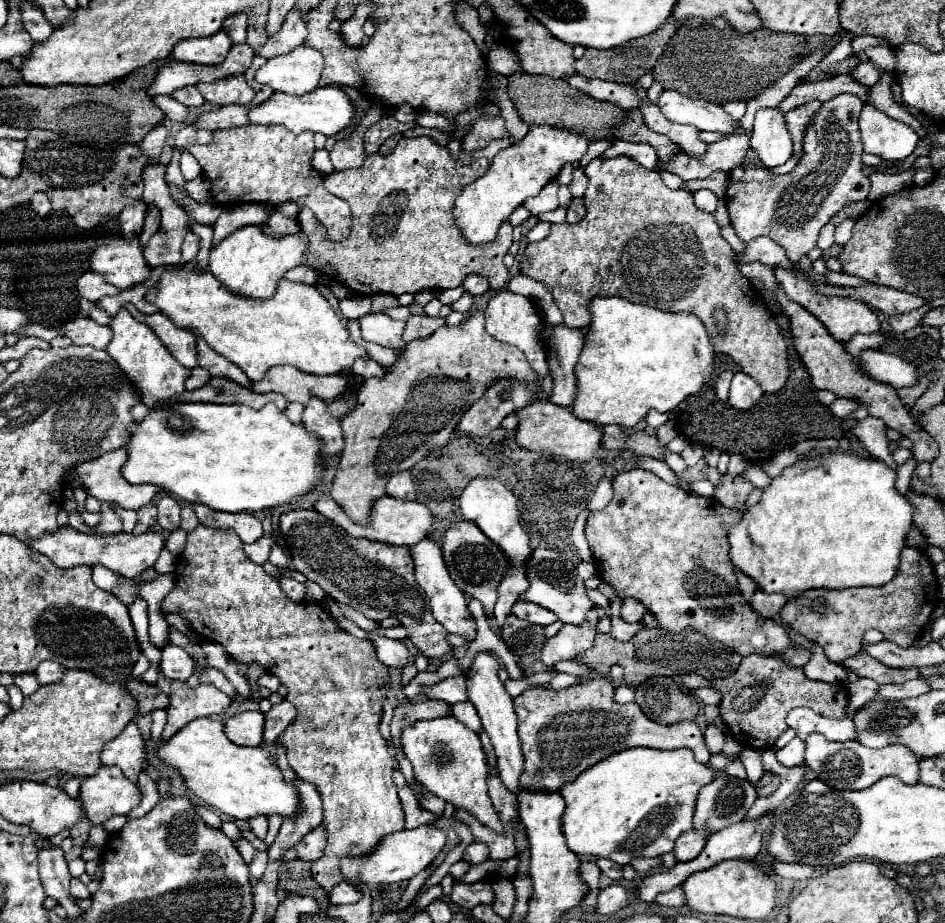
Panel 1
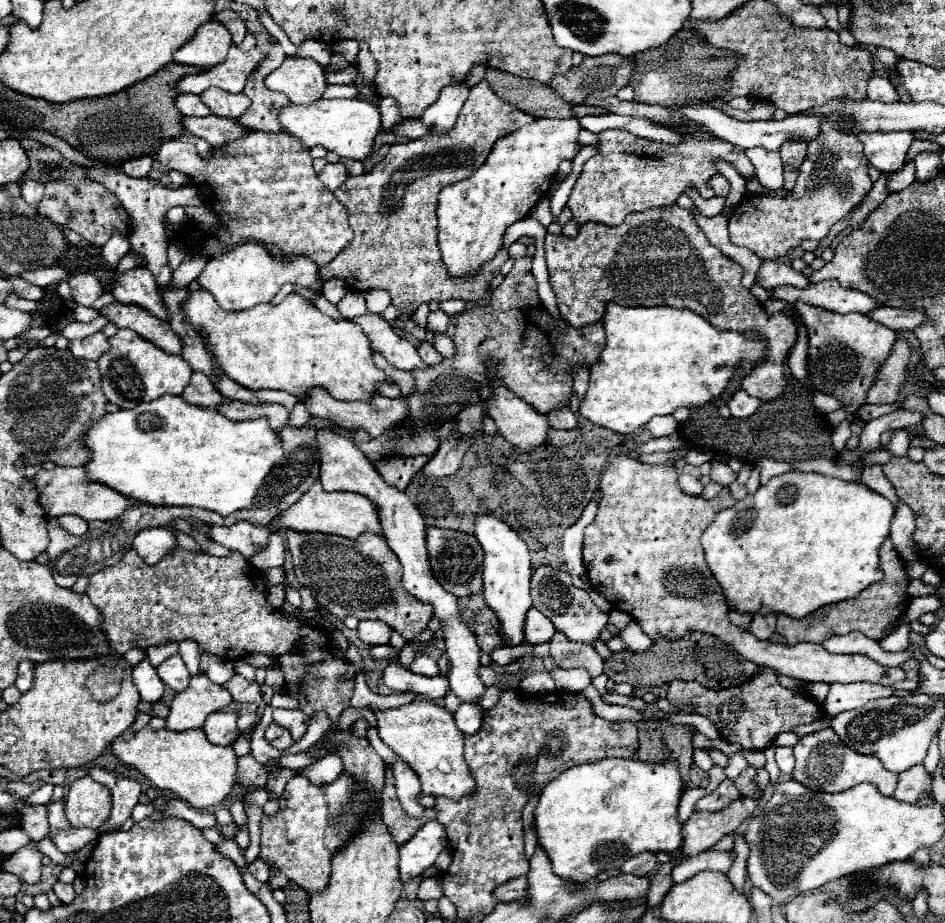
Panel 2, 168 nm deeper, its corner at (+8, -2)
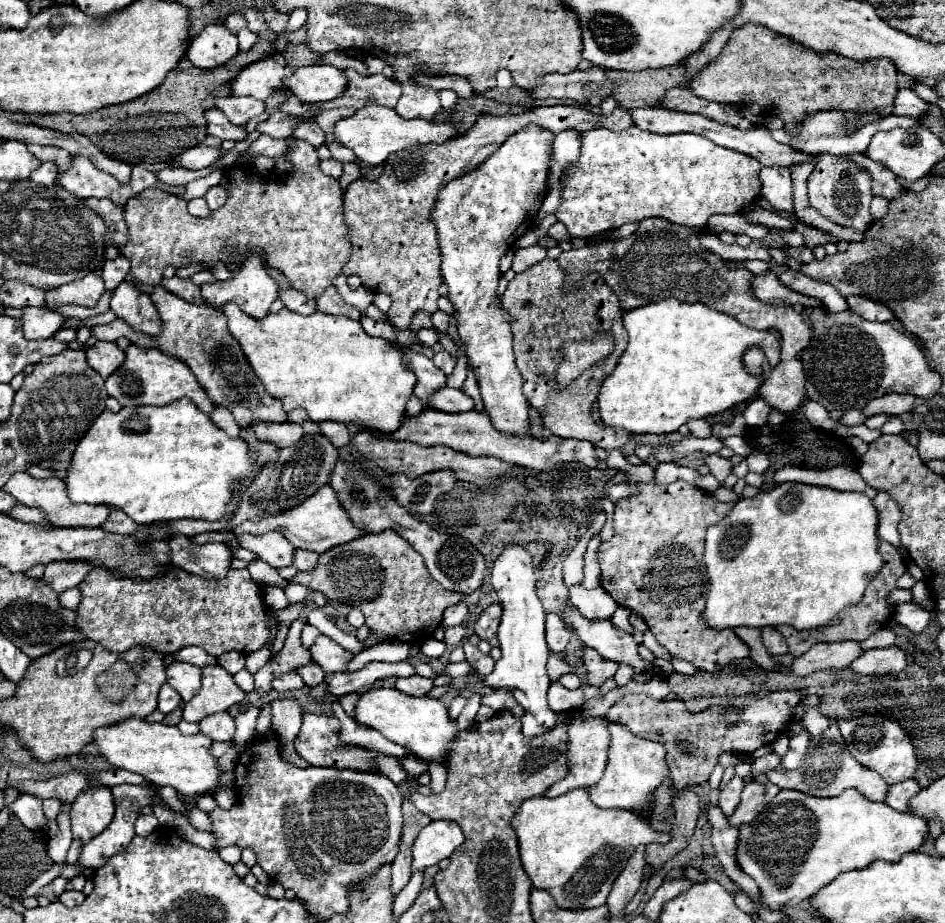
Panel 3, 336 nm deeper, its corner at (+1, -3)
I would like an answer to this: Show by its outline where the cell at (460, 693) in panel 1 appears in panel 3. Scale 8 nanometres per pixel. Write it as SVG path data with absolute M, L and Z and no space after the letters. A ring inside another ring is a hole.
M412 675L412 677L400 677L396 681L396 689L406 693L406 695L414 695L414 697L424 697L430 689L434 687L432 679L420 677L420 675Z

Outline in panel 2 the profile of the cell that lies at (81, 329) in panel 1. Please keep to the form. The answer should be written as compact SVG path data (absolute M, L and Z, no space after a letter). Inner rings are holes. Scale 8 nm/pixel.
M95 332L83 340L71 340L69 350L77 356L77 358L85 358L85 360L97 360L105 350L109 350L109 342L105 338L103 332Z

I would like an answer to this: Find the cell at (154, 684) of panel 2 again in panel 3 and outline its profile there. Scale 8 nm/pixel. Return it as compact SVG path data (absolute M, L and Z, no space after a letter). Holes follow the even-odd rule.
M166 683L166 687L160 689L160 697L158 697L158 709L162 713L170 713L180 705L180 695Z

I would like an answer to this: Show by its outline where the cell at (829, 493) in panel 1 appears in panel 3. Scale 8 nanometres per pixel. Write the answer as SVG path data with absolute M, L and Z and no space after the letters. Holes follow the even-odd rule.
M780 483L778 487L770 491L760 491L752 499L740 499L734 509L720 521L708 527L706 533L706 551L704 551L704 563L708 571L708 597L706 597L706 607L702 613L704 625L712 629L736 629L736 627L776 627L776 625L792 625L794 629L814 629L824 623L828 623L834 615L838 615L842 609L856 605L864 589L868 585L868 579L876 575L880 569L880 555L878 555L878 537L876 537L876 527L878 527L878 511L872 505L872 499L864 493L854 493L854 491L834 491L828 487L814 487L814 485L802 485L802 483Z

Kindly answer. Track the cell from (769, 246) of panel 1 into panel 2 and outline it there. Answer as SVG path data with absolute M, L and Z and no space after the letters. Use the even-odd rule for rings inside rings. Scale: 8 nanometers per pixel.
M761 260L759 272L757 272L757 284L767 290L779 288L783 284L805 288L809 284L809 280L801 272L793 270L789 264L783 264L777 260Z

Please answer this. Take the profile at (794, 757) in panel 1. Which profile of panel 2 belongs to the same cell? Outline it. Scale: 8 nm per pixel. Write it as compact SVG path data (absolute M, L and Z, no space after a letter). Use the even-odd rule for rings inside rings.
M777 748L777 766L783 774L791 774L793 766L795 766L795 758L793 758L793 750L791 748Z

